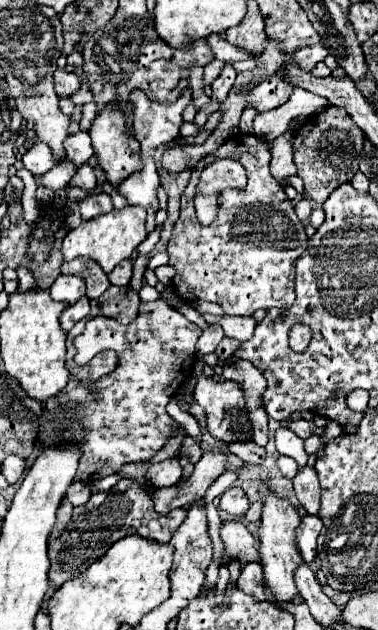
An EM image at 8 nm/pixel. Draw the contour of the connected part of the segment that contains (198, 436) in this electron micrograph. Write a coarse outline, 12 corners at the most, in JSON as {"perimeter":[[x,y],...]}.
{"perimeter":[[172,398],[166,410],[199,443],[202,433],[197,420],[180,409]]}

